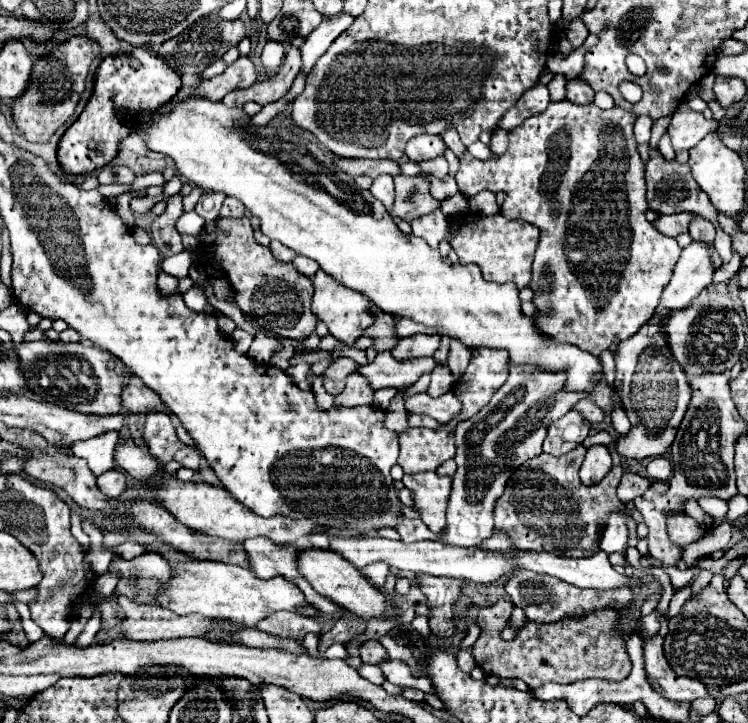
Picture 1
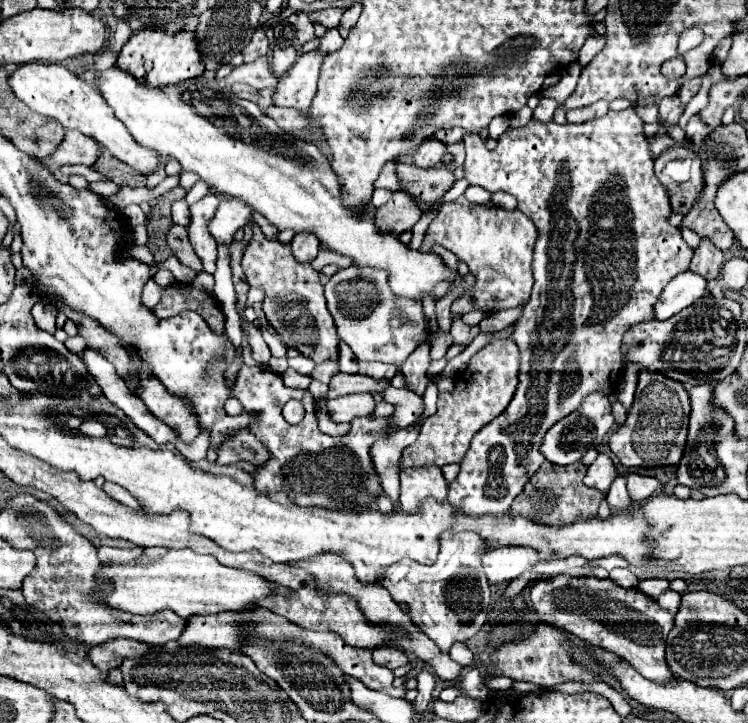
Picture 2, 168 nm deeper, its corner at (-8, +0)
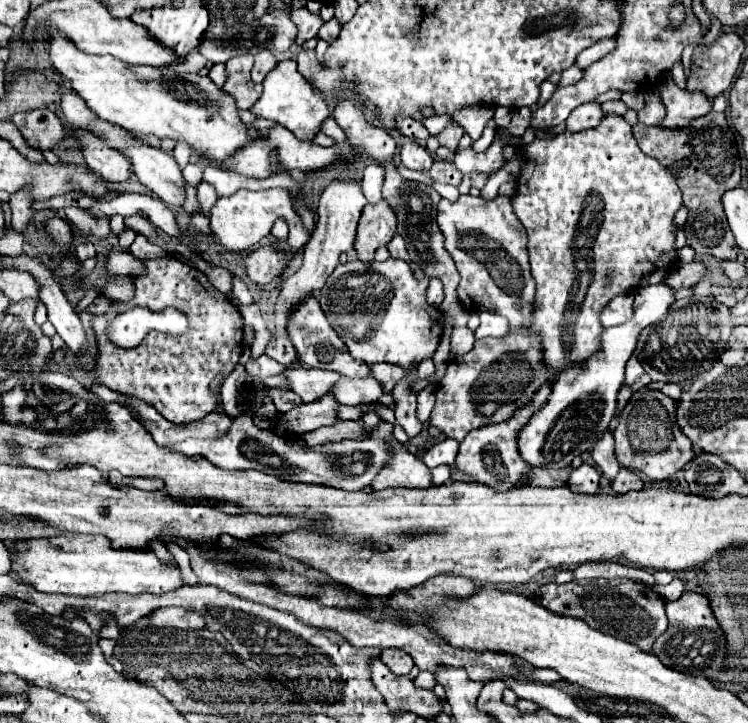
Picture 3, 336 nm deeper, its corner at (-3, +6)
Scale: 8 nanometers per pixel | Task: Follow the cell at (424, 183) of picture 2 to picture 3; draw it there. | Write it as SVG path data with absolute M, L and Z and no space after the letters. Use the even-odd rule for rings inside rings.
M433 162L433 168L431 168L431 180L433 182L443 182L443 184L453 184L453 186L459 186L463 174L459 174L459 170L455 168L453 162Z

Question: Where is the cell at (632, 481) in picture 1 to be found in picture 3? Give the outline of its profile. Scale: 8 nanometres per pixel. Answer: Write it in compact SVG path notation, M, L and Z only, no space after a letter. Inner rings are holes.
M621 468L617 478L611 482L611 488L613 488L615 494L627 494L631 490L641 490L643 488L643 480L639 478L637 472Z

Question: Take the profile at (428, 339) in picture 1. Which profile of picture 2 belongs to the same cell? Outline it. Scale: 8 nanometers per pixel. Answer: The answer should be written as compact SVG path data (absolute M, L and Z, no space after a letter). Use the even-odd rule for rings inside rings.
M420 344L400 368L404 382L406 382L406 388L416 392L418 396L424 396L424 390L428 386L428 378L426 378L428 364L430 364L430 346Z

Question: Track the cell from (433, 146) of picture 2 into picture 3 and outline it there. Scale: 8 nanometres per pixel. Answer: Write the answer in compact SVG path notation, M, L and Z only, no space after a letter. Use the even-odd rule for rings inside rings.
M407 142L401 152L399 152L401 164L415 171L429 170L433 165L434 159L425 146L417 142Z

